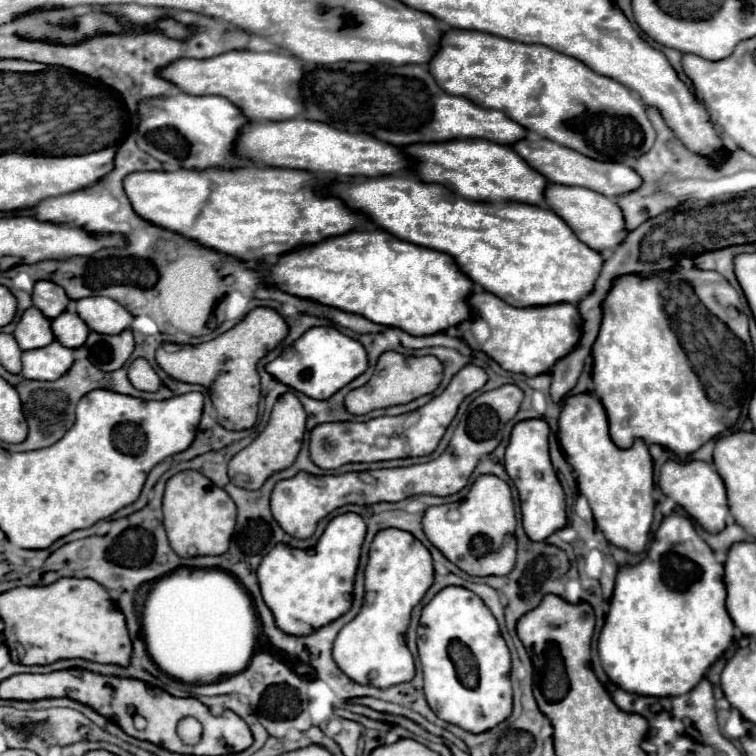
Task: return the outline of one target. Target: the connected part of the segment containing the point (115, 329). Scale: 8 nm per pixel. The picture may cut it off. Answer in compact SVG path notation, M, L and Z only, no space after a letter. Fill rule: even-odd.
M109 297L79 299L75 309L91 331L99 331L103 335L117 335L119 331L129 329L133 321L133 315Z

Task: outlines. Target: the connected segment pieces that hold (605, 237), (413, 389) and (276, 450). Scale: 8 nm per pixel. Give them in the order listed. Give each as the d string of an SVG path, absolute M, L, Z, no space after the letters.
M551 183L545 191L545 203L549 207L553 207L555 213L559 217L563 217L567 221L567 225L579 235L579 239L583 239L583 243L587 243L595 251L619 247L629 233L625 229L623 211L617 205L617 201L607 199L605 195L599 195L595 191L587 191L585 187L559 187L559 185Z
M385 351L375 367L373 377L367 385L353 389L345 397L345 409L353 415L363 415L373 409L391 407L391 405L403 405L409 403L421 395L429 395L437 389L437 385L443 379L443 365L437 357L403 357L397 351Z
M291 391L281 395L273 407L267 427L259 433L259 437L251 445L247 445L243 451L239 451L237 455L231 457L229 479L237 487L243 487L243 489L259 489L275 471L287 469L295 461L295 457L301 449L303 433L305 433L305 419L307 419L307 415L303 411L301 401Z

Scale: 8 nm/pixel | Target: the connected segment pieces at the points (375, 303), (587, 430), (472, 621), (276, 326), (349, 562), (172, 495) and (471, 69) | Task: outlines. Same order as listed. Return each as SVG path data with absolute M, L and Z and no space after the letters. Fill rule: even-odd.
M355 229L345 235L325 239L315 247L301 247L299 251L291 251L283 255L277 265L267 267L267 273L269 273L267 281L271 285L277 285L285 293L303 299L309 297L323 305L363 315L373 323L399 327L411 335L421 335L421 337L435 335L471 319L471 309L467 299L473 293L473 281L459 269L455 259L447 253L397 239L383 229L375 229L375 231Z
M589 393L565 399L559 415L559 441L577 473L579 493L589 501L597 529L611 545L641 553L647 545L655 511L653 461L647 443L639 439L631 449L619 449L609 437L603 405Z
M465 587L441 589L421 611L417 629L425 697L439 719L483 733L511 715L511 655L489 607Z
M255 307L233 329L225 331L223 335L219 335L219 337L211 339L211 341L205 341L205 343L199 343L199 345L173 345L173 343L163 343L157 349L157 357L155 359L157 359L157 365L167 375L171 375L173 379L183 379L185 383L199 383L199 385L207 387L211 391L211 401L213 401L215 411L217 411L217 417L219 417L217 421L225 429L239 431L239 429L253 427L255 421L257 421L257 403L259 403L259 397L261 397L261 391L259 391L259 375L257 375L257 361L265 353L269 353L271 349L275 349L287 337L287 333L289 333L289 327L287 327L285 319L275 309Z
M343 513L329 521L313 549L293 549L285 543L277 543L263 557L257 569L259 585L281 631L289 635L309 635L349 611L363 539L363 517L357 513Z
M181 471L165 485L163 525L167 529L169 543L179 557L189 557L187 549L191 545L197 547L197 555L221 555L227 551L231 531L235 529L235 517L237 509L233 499L199 471Z
M451 29L429 71L443 91L461 95L479 107L499 109L525 129L591 159L635 159L655 143L655 129L641 99L631 89L551 47L527 45L481 31Z

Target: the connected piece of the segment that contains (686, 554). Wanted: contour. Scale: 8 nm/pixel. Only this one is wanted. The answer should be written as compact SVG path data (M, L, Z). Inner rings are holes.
M675 513L665 517L649 547L647 559L633 567L621 567L617 573L611 609L599 637L599 657L605 673L621 689L641 697L677 697L691 691L731 645L735 629L725 609L725 599L723 565L697 535L691 519Z

